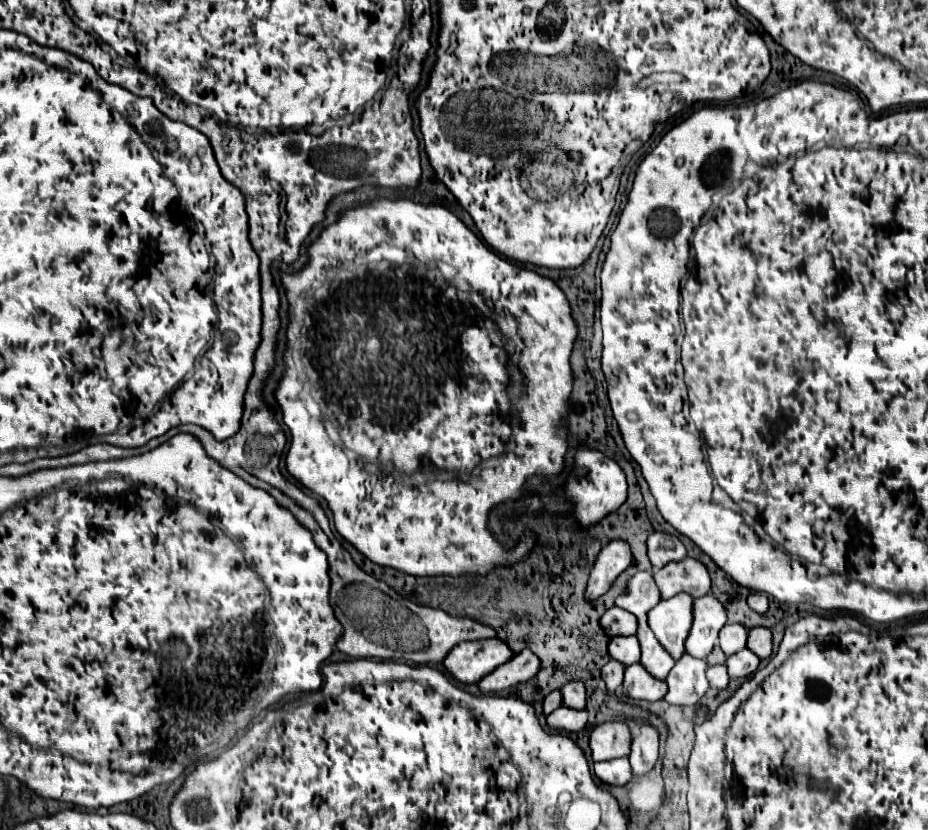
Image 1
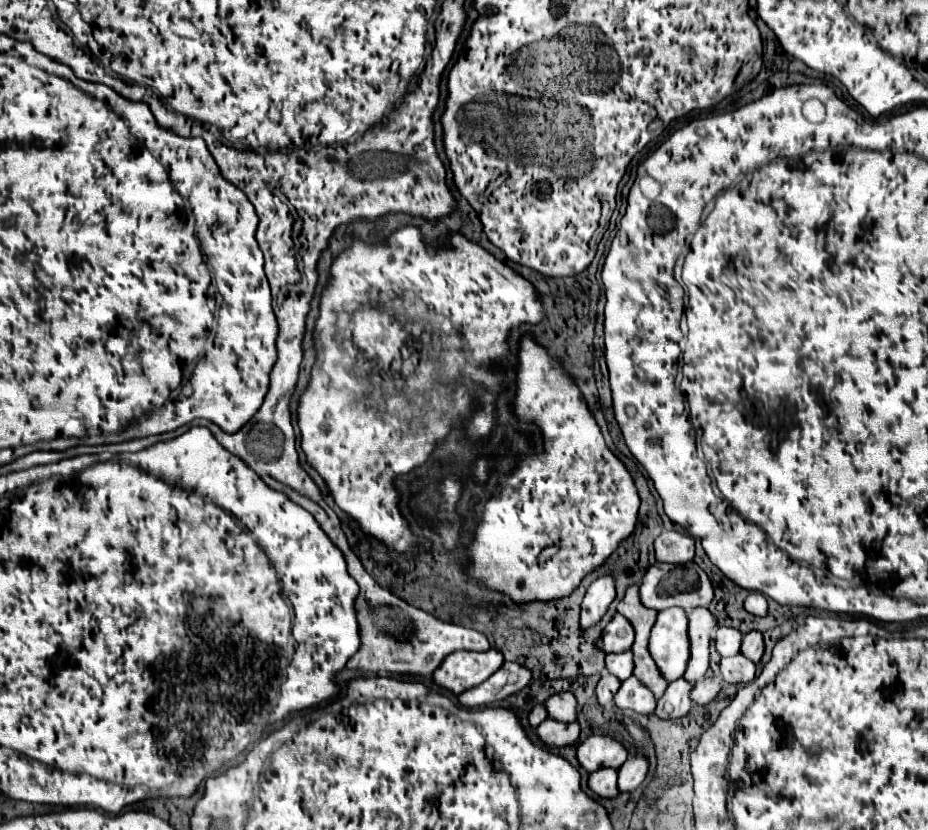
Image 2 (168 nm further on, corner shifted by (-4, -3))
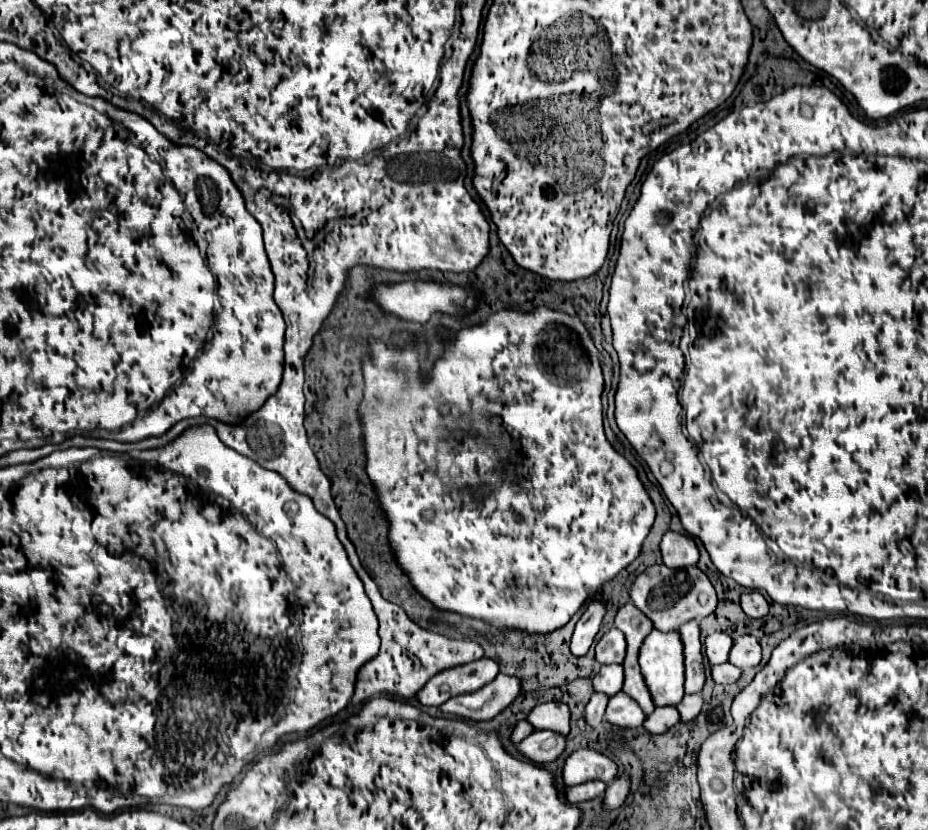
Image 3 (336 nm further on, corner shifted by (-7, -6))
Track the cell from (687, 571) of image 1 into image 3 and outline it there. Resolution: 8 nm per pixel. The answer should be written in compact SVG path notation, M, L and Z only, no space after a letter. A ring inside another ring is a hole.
M665 565L647 567L643 573L637 575L631 587L631 601L645 617L653 621L653 627L663 633L677 631L679 625L691 619L703 619L711 615L717 607L715 589L707 579L707 575L697 567L681 567L681 569L669 569Z

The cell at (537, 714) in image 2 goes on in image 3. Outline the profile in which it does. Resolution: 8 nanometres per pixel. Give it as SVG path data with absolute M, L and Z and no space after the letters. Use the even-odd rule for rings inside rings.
M519 721L515 727L513 727L513 733L511 733L511 743L517 745L521 739L525 739L527 735L531 735L531 725L527 725L527 721Z

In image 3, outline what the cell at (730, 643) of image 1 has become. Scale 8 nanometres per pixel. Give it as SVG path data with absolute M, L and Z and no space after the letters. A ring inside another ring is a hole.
M711 633L705 637L705 655L711 665L725 663L727 653L731 651L733 639L727 633Z

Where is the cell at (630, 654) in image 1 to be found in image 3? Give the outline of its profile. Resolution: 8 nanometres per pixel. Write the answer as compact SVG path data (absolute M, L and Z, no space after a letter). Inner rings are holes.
M603 665L599 673L593 677L593 689L597 693L605 693L607 697L613 697L623 687L623 669L621 665Z

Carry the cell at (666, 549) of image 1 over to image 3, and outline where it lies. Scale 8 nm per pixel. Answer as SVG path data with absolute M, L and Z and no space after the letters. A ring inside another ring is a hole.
M667 531L663 535L661 553L663 553L663 563L673 569L697 565L697 561L699 561L699 549L697 549L693 537L681 535L675 531Z

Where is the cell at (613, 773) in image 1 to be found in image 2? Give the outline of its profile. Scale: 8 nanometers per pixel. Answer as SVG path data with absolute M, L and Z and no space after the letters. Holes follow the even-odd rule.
M600 768L590 774L588 786L592 792L596 792L602 798L614 798L620 794L618 790L618 770L612 768Z

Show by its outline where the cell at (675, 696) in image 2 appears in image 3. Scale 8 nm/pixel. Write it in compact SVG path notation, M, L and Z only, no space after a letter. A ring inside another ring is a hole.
M657 707L647 721L643 723L643 727L653 733L653 735L661 735L665 733L669 727L673 727L679 721L679 713L675 713L675 707Z

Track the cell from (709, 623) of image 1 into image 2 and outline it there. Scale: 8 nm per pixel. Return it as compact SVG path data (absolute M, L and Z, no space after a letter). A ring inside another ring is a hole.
M704 606L692 608L688 612L688 636L690 636L690 660L684 672L684 678L690 682L698 682L704 678L710 662L710 642L714 630L718 628L718 618Z

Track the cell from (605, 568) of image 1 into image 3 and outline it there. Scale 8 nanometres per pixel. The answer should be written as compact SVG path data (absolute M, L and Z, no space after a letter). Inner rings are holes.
M591 601L589 607L587 607L587 611L577 621L575 631L573 631L573 637L571 637L571 645L569 647L571 647L571 653L575 657L583 657L589 651L589 647L593 645L595 635L599 631L599 625L601 625L603 615L605 615L603 603Z

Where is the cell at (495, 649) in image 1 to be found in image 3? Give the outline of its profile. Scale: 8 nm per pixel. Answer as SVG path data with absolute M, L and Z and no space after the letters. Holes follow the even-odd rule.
M479 659L471 665L459 665L437 673L419 693L417 701L425 707L439 707L447 699L463 693L473 693L491 683L499 673L499 665L493 659Z

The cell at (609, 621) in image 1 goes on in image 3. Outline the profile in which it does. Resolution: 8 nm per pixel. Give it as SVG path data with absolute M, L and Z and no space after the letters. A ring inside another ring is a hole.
M609 629L595 647L595 661L601 665L611 665L611 663L621 663L625 657L625 637L619 633L619 629Z

